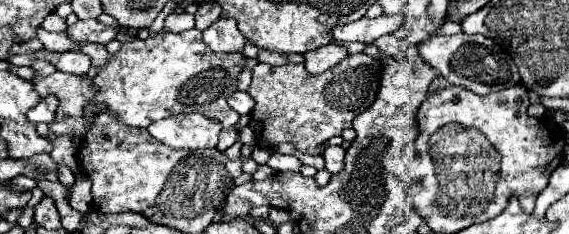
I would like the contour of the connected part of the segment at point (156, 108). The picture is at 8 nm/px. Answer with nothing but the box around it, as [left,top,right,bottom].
[37,27,247,127]

